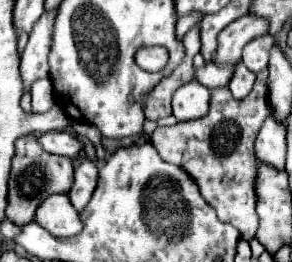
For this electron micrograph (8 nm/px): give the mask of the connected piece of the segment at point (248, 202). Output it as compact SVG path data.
M265 68L257 74L255 86L249 96L235 100L229 88L213 88L209 112L203 118L177 122L175 126L169 126L169 128L157 128L151 134L151 144L157 148L159 156L165 162L181 166L189 176L193 176L193 180L197 182L197 186L201 190L201 196L215 208L217 216L223 222L233 224L245 240L255 238L255 232L259 226L257 212L255 212L257 196L253 196L253 178L257 172L257 158L253 154L253 142L257 138L257 130L261 128L261 122L265 122L265 118L269 114L271 114L271 110L269 110L269 102L267 102L267 68Z

